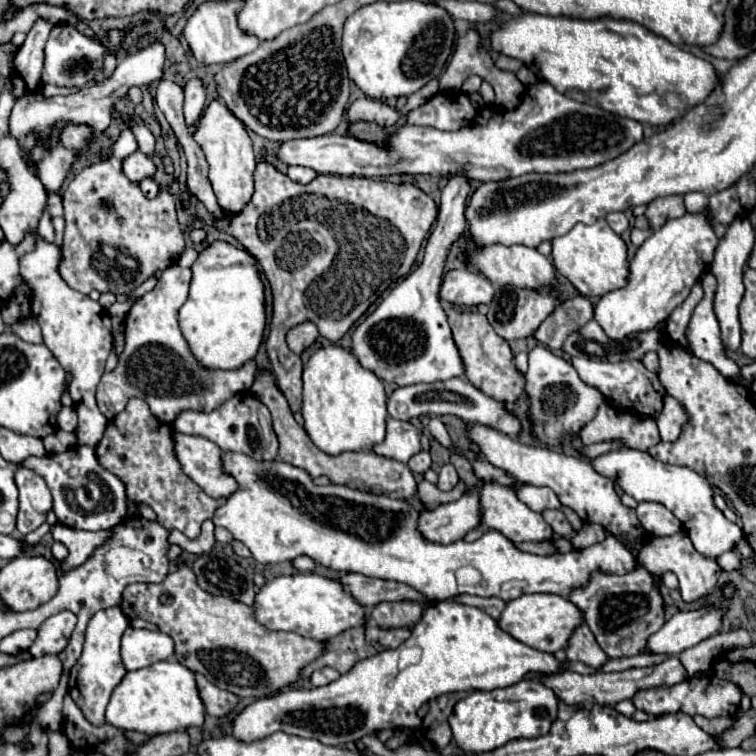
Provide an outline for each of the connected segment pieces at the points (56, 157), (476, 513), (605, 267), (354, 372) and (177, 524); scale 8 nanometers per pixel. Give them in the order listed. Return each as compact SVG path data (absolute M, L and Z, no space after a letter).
M58 144L40 164L36 164L36 174L44 182L44 188L48 192L56 192L62 186L76 158L78 152L68 152L68 148L60 148Z
M474 486L470 490L466 490L458 500L448 502L448 504L438 504L434 510L422 510L418 514L418 532L422 534L424 540L428 542L436 542L436 544L450 544L456 540L462 540L466 536L466 532L474 530L480 520L480 490L482 486Z
M600 218L594 224L578 222L568 234L552 240L552 262L556 270L568 278L582 296L604 296L616 288L622 288L628 278L628 252L624 240L608 228L606 220Z
M326 346L316 350L304 368L304 428L326 454L372 450L386 436L386 392L374 372L362 368L350 350Z
M130 400L124 412L108 422L104 436L96 446L96 456L102 468L124 480L132 502L146 502L166 530L180 530L188 538L196 538L202 522L212 518L216 508L226 502L224 498L210 498L182 472L174 452L174 428L156 420L144 400Z

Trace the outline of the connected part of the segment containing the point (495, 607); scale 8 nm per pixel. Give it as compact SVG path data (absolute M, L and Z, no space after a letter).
M462 594L462 596L454 596L454 598L450 598L450 600L462 602L462 604L468 604L468 606L476 606L476 608L484 610L488 616L492 616L494 620L498 620L500 614L502 614L504 608L506 608L506 602L500 600L500 598L482 598L482 596Z

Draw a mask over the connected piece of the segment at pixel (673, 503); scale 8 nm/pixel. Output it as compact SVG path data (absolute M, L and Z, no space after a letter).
M620 448L604 456L598 456L596 460L592 460L592 466L596 468L596 472L616 482L636 502L648 500L648 502L664 504L682 522L694 548L704 556L718 558L720 554L732 550L744 538L740 526L734 522L728 522L724 514L714 506L712 486L708 484L708 480L704 480L700 474L692 472L690 468L664 464L652 458L648 452L640 452L632 448Z

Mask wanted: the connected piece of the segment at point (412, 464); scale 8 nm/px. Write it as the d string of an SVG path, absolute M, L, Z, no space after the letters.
M420 450L418 454L414 454L410 460L408 460L408 468L412 472L418 472L418 474L424 474L428 468L430 468L430 454L426 450Z

